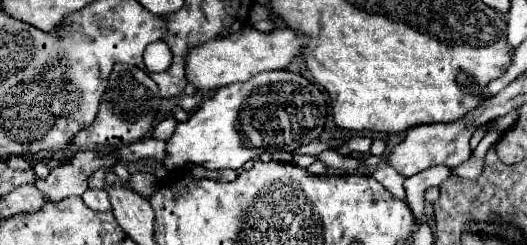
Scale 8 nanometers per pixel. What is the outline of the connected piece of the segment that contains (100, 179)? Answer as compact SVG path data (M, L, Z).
M98 168L88 178L88 188L104 188L104 184L112 184L112 180L116 180L116 176L112 176L108 168Z

